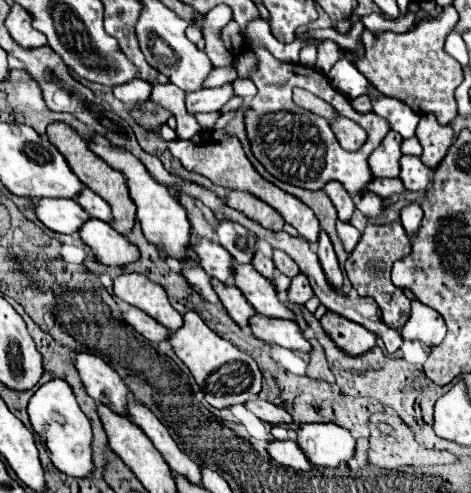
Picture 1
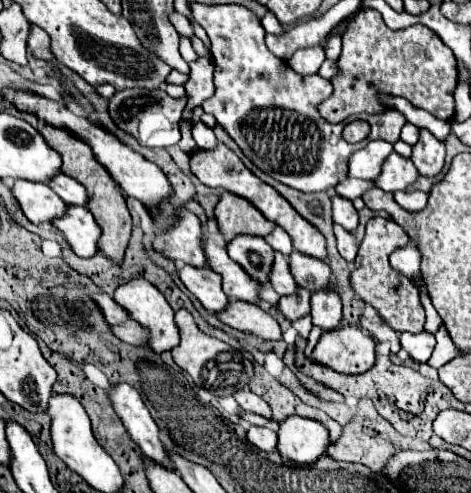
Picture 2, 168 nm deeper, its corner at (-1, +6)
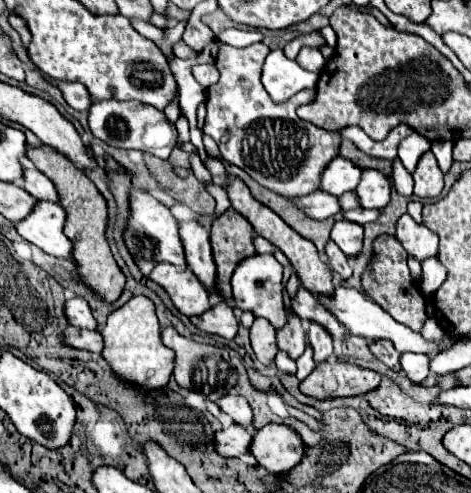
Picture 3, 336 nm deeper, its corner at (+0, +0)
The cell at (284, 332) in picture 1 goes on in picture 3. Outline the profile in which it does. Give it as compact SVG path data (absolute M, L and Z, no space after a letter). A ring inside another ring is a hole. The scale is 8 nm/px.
M215 302L207 312L203 312L201 316L193 316L189 320L201 332L217 334L227 340L233 340L239 328L237 318L233 314L233 306L229 306L227 302Z

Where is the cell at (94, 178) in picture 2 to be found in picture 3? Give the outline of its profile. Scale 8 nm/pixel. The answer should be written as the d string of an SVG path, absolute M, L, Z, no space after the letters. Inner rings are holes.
M49 146L31 148L27 152L27 156L33 160L33 164L39 168L39 172L49 176L49 180L55 184L55 188L59 192L59 204L67 212L67 224L65 224L63 232L73 242L71 260L77 264L81 282L87 284L99 298L113 304L123 292L125 276L119 270L119 266L115 264L109 244L105 240L105 220L107 220L105 198L99 194L95 184L79 168L73 166L73 162L67 156L55 152L53 148L49 148Z

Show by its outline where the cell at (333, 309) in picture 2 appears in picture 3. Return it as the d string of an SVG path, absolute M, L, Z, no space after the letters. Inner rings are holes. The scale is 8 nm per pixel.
M313 322L309 324L307 340L309 340L309 346L313 348L313 360L317 364L325 362L333 354L333 340L319 324L313 324Z

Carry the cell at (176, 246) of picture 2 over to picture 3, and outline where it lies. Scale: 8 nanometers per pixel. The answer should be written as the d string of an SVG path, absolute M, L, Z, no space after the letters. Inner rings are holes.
M129 188L129 212L131 214L129 214L127 226L123 230L123 240L125 240L129 254L133 256L135 264L137 264L137 268L143 272L143 276L147 276L161 262L167 262L179 270L185 270L187 264L185 264L183 246L181 246L181 240L177 234L177 220L173 218L169 208L163 206L153 196L149 196L147 192L143 192L139 188Z

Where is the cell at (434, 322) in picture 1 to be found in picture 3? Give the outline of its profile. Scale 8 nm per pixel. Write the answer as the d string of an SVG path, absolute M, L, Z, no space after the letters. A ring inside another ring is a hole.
M403 354L401 356L401 370L413 384L421 384L429 376L429 356L423 354Z

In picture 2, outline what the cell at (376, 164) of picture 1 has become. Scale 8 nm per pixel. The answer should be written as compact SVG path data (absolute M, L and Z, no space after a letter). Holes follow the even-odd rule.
M372 140L366 148L358 150L350 158L350 176L352 178L364 178L374 180L376 174L380 174L380 166L384 164L384 158L392 152L392 144L386 140Z

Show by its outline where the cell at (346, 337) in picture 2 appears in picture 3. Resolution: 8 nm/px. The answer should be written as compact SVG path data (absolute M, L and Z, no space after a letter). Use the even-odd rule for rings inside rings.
M335 356L317 364L315 370L299 384L305 396L317 400L333 400L345 396L359 396L371 392L381 382L381 376L373 370L359 368L355 364L343 364Z

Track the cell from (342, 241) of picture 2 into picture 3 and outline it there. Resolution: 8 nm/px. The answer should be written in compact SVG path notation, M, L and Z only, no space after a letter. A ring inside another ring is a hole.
M327 242L327 248L325 248L325 254L329 258L329 268L331 272L337 272L343 280L347 280L351 276L351 266L349 266L349 260L347 256L339 250L339 246L335 242Z

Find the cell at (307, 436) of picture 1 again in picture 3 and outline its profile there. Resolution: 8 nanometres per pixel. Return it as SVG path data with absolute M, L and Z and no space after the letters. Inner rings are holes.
M267 424L253 434L251 454L255 456L257 466L263 466L271 474L283 474L301 462L305 446L291 428Z

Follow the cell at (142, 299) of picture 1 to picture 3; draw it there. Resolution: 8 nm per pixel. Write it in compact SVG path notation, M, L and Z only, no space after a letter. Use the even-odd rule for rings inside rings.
M145 296L131 298L123 308L115 310L107 318L107 324L101 330L101 334L105 342L105 348L101 354L107 360L107 364L111 364L111 372L115 372L117 380L123 380L125 384L145 394L165 388L173 370L175 354L169 348L165 348L161 342L159 320L155 316L155 308L149 298Z

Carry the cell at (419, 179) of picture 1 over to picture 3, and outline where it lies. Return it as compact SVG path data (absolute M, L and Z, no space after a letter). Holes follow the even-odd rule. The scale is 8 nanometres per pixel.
M365 170L355 188L361 208L385 208L389 202L391 180L379 170Z

